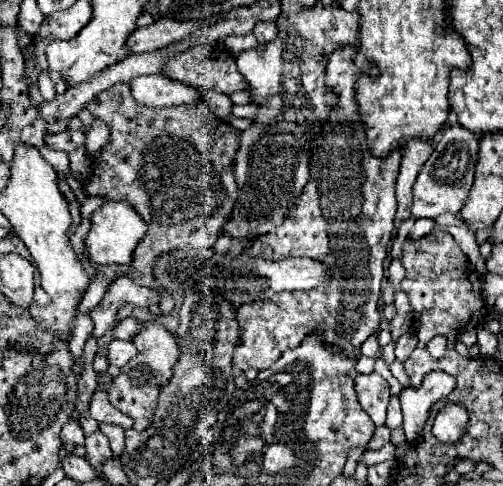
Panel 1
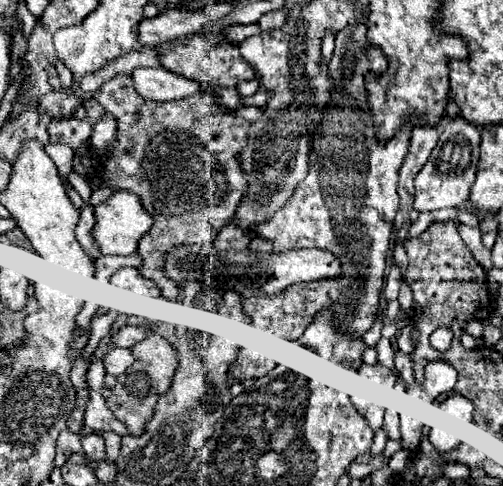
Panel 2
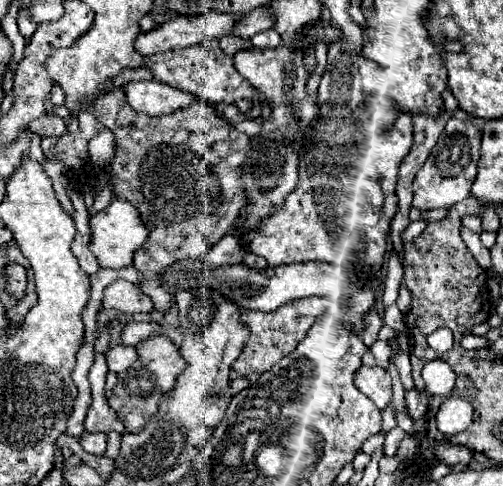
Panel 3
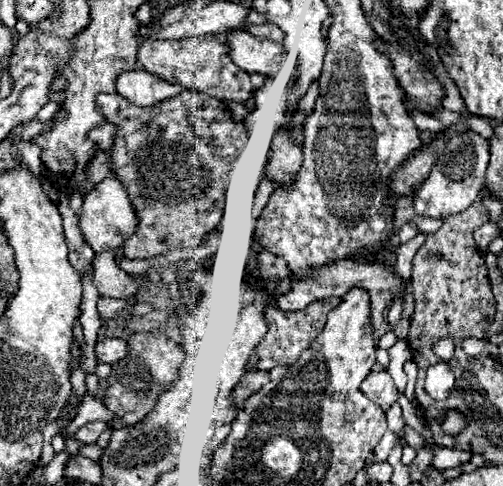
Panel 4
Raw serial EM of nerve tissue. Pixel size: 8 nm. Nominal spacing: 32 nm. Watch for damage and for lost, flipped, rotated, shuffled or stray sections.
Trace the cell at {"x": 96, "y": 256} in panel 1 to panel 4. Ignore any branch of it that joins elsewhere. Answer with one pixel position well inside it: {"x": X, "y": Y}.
{"x": 107, "y": 219}

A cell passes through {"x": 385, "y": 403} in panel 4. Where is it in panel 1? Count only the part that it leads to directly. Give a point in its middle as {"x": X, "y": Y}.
{"x": 374, "y": 394}

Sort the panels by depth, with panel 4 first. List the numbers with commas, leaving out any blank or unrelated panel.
4, 3, 2, 1

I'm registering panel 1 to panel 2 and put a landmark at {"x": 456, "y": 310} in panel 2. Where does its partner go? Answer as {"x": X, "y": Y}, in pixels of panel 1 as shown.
{"x": 453, "y": 317}

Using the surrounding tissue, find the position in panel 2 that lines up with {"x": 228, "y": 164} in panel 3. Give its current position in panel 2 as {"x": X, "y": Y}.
{"x": 233, "y": 151}

